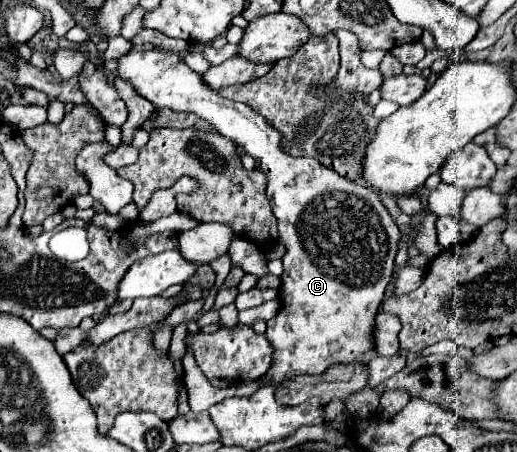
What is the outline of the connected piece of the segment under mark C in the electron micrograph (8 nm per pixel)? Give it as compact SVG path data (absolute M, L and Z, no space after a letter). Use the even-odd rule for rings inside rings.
M134 51L118 59L118 73L134 85L134 89L156 107L168 107L172 111L196 113L210 125L214 125L224 137L238 143L248 155L252 155L260 169L268 175L266 193L272 193L272 209L278 219L280 243L286 247L284 275L280 277L280 313L268 321L266 337L276 349L274 367L264 375L272 385L292 379L296 375L318 375L334 363L364 363L364 355L374 349L376 313L384 301L388 283L394 277L394 257L398 251L400 229L382 205L376 191L370 191L364 183L354 183L338 173L326 169L312 157L290 157L280 149L280 133L266 123L262 115L252 111L244 103L236 103L220 97L206 87L202 75L194 73L186 63L170 51Z

